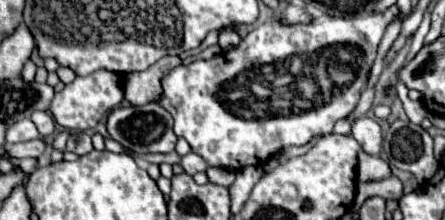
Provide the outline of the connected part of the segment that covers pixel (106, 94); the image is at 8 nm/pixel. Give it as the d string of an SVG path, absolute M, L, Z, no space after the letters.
M97 70L89 76L77 76L71 84L65 86L65 90L57 92L49 110L57 124L61 124L65 130L89 130L95 128L97 122L115 106L119 106L123 100L121 90L121 76L113 74L109 70Z

